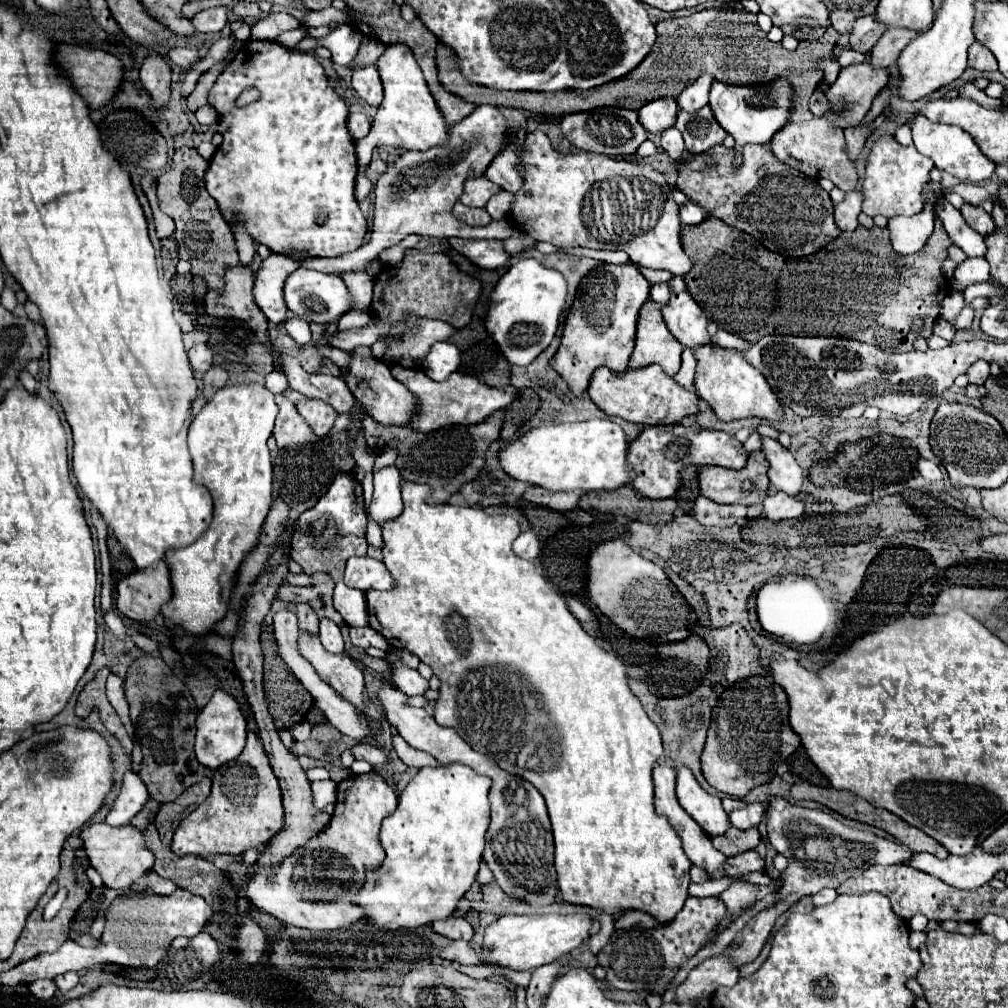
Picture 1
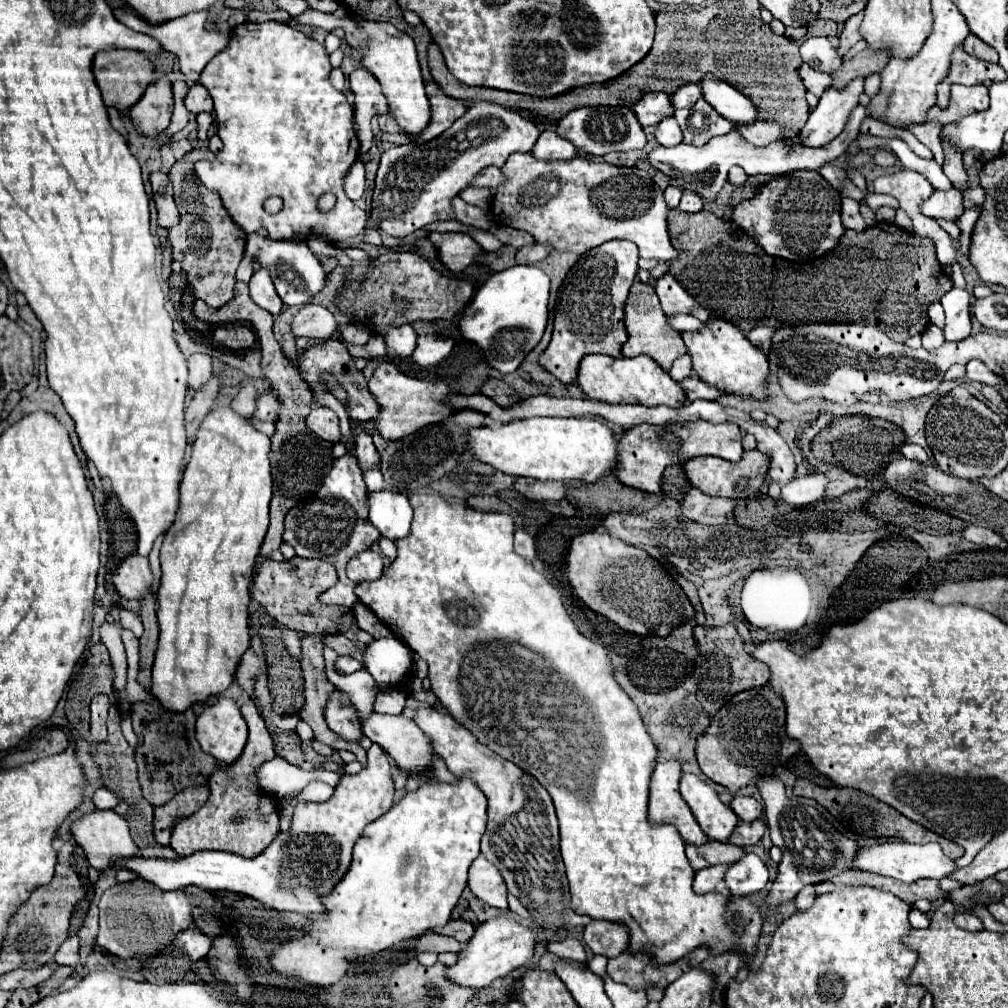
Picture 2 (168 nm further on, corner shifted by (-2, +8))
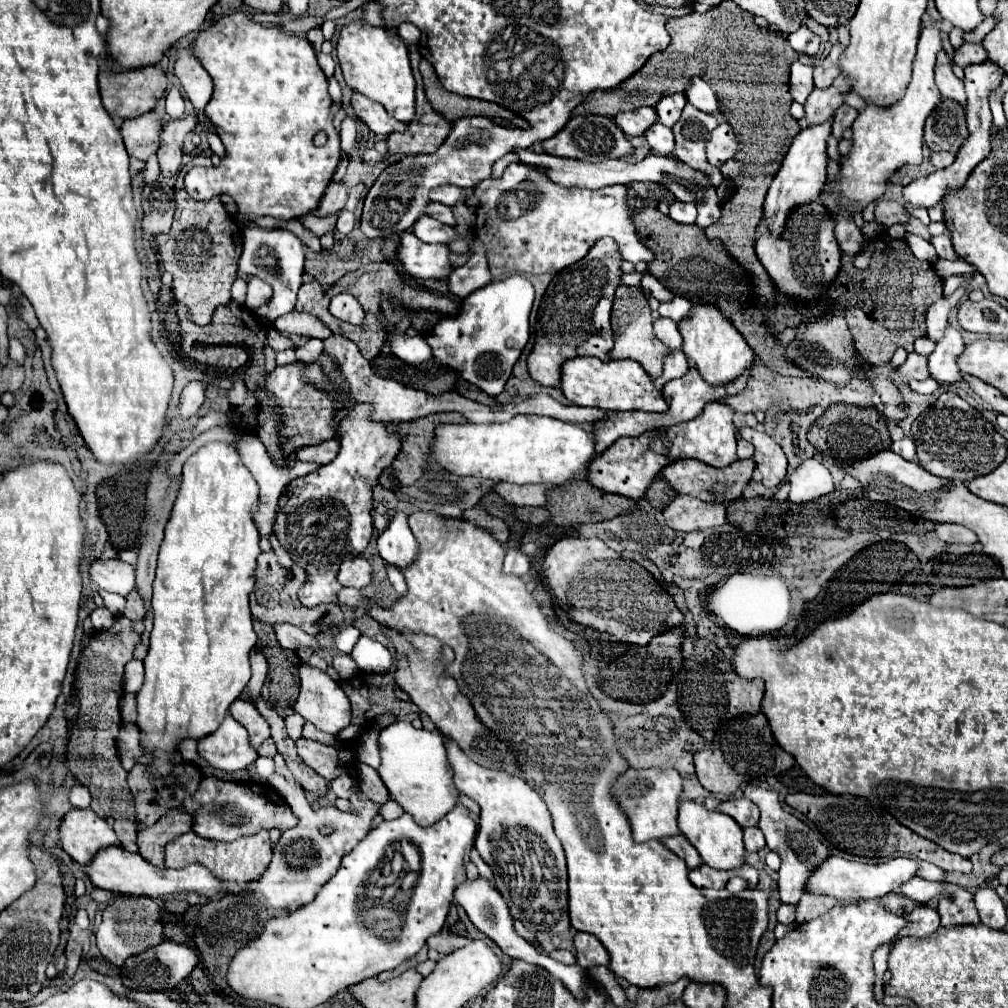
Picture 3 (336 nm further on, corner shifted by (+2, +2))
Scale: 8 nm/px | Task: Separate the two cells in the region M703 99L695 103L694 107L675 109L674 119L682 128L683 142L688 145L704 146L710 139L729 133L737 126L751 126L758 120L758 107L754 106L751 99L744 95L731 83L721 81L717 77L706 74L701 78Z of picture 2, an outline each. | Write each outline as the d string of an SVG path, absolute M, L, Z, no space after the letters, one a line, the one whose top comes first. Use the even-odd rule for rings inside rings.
M706 74L701 78L702 94L719 115L730 121L732 125L751 126L758 120L758 107L731 83L721 81L717 77Z
M704 98L690 109L675 109L674 119L682 128L683 142L694 146L704 146L713 137L724 135L736 128L730 121L719 115Z

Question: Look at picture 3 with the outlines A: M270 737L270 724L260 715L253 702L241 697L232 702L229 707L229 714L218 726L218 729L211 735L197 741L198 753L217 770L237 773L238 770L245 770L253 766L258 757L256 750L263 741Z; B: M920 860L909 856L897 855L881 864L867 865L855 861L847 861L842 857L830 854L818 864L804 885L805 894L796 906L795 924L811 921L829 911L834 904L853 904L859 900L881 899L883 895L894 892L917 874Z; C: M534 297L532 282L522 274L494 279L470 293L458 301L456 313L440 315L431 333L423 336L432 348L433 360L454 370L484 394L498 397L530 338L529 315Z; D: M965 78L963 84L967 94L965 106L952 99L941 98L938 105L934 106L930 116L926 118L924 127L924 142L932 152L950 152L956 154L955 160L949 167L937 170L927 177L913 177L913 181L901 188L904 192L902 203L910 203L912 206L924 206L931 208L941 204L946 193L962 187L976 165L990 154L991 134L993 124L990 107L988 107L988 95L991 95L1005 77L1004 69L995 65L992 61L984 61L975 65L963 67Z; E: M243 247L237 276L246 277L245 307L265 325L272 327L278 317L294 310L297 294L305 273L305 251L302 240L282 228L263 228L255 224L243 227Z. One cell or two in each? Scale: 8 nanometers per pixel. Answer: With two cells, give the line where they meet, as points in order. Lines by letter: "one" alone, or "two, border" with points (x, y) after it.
A: two, border (229, 714), (247, 731), (249, 741), (255, 750)
B: two, border (805, 893), (827, 895), (834, 899), (855, 899), (857, 901)
C: one
D: two, border (965, 106), (965, 121), (968, 135), (960, 145), (957, 154)
E: two, border (246, 278), (252, 275), (258, 276), (265, 280), (272, 290), (269, 299), (253, 311)

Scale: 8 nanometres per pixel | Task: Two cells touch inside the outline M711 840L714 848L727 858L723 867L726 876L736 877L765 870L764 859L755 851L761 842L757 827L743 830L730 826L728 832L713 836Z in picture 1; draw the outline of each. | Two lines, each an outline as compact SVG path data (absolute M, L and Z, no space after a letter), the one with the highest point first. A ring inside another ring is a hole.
M730 826L728 832L724 832L721 836L713 836L711 840L714 848L728 858L742 852L755 850L761 842L761 835L757 827L743 830Z
M755 850L742 852L739 855L734 855L734 857L728 857L725 861L723 873L730 877L765 870L764 859Z

